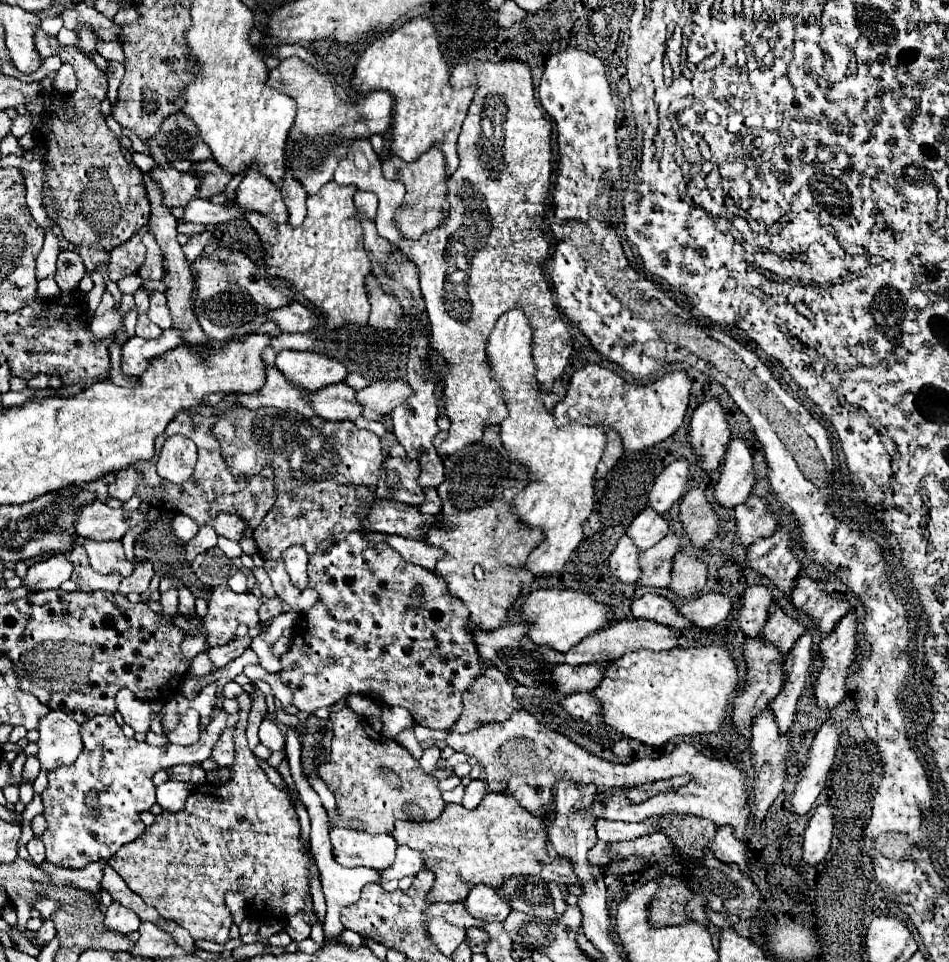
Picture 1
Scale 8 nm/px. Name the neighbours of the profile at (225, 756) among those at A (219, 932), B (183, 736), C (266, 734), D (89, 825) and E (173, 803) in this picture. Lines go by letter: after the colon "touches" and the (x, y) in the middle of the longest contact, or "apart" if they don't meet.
A: touches (234, 746)
B: apart
C: apart
D: touches (216, 742)
E: apart

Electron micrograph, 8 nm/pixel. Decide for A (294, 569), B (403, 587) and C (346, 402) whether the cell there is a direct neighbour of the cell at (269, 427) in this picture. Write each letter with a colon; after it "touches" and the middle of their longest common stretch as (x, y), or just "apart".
A: touches (285, 566)
B: touches (334, 534)
C: touches (333, 420)

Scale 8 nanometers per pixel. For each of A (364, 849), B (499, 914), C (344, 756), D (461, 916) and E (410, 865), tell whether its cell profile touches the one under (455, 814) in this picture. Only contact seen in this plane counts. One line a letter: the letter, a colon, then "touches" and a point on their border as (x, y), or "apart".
A: touches (394, 839)
B: touches (476, 885)
C: touches (418, 821)
D: touches (447, 902)
E: touches (416, 850)

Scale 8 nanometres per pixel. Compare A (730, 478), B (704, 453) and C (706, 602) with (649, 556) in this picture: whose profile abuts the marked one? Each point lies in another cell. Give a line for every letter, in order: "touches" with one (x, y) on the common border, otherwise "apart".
A: apart
B: apart
C: apart

